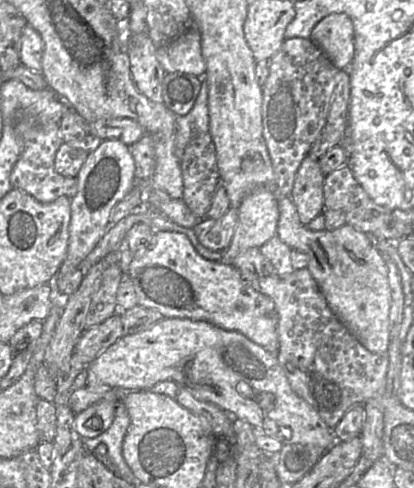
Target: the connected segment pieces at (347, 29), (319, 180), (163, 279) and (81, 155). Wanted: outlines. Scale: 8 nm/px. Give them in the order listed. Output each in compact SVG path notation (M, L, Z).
M344 13L322 18L312 29L310 39L326 54L338 70L349 70L354 58L354 27Z
M307 155L296 173L290 195L299 219L305 226L324 211L324 179L318 160Z
M155 232L145 246L135 253L125 275L134 284L138 305L156 309L164 318L207 321L222 329L237 331L266 350L277 352L279 348L278 314L275 304L270 297L256 291L245 282L237 268L228 262L205 259L196 251L190 239L179 232Z
M88 135L86 141L63 143L55 156L55 171L63 177L76 178L89 152L95 149L96 142L99 141L101 140Z

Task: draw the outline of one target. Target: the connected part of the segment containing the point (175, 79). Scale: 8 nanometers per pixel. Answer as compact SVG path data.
M166 73L163 79L164 104L176 115L187 115L202 88L200 77L188 73Z

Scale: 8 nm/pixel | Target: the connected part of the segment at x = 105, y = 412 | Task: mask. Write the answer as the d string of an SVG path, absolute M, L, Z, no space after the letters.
M103 399L75 414L74 427L80 437L92 439L108 430L114 420L117 403L117 400Z

